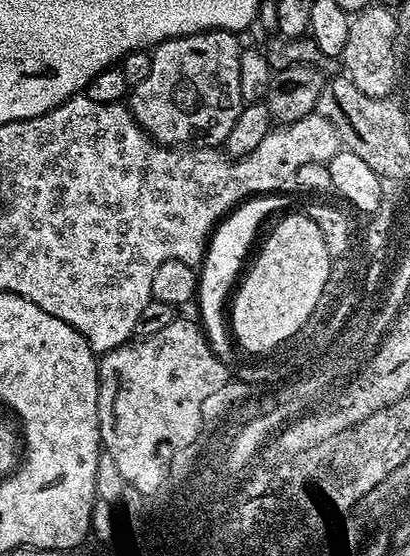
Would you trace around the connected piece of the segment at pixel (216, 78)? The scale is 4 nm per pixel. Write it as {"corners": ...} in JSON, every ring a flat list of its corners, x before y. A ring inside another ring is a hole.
{"corners":[[204,30,201,34,170,38,150,51,152,68,149,76,130,91,129,109,154,142,172,148,191,143,199,148,215,148,226,143,245,105,241,96,241,45,235,38,238,37,229,30]]}

